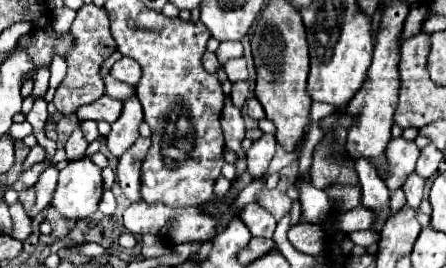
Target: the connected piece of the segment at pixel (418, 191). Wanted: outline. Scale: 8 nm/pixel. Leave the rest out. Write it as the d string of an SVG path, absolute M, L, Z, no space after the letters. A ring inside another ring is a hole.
M412 173L406 183L404 183L404 193L406 193L406 203L416 211L420 201L422 201L422 189L424 189L424 179L418 177L416 173Z

